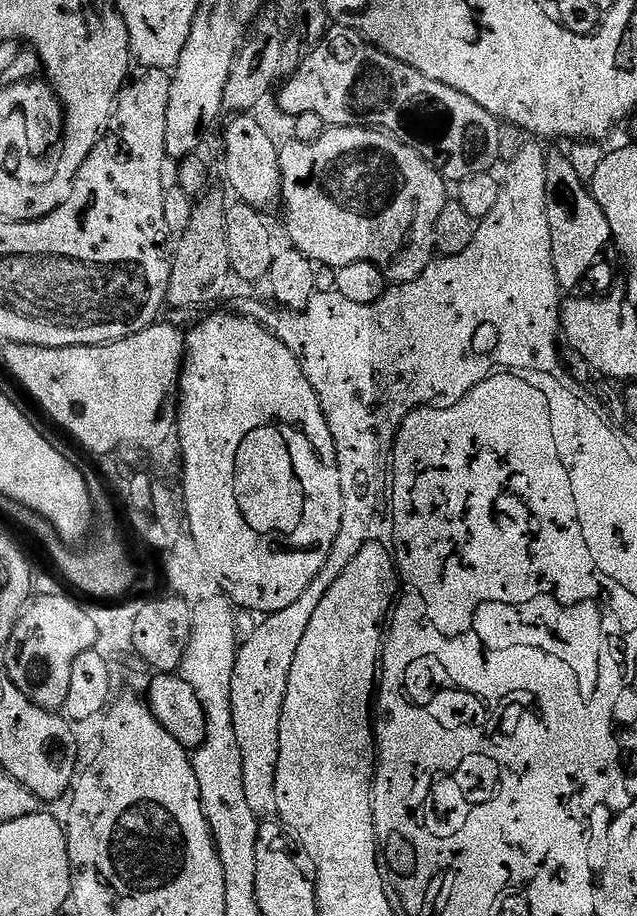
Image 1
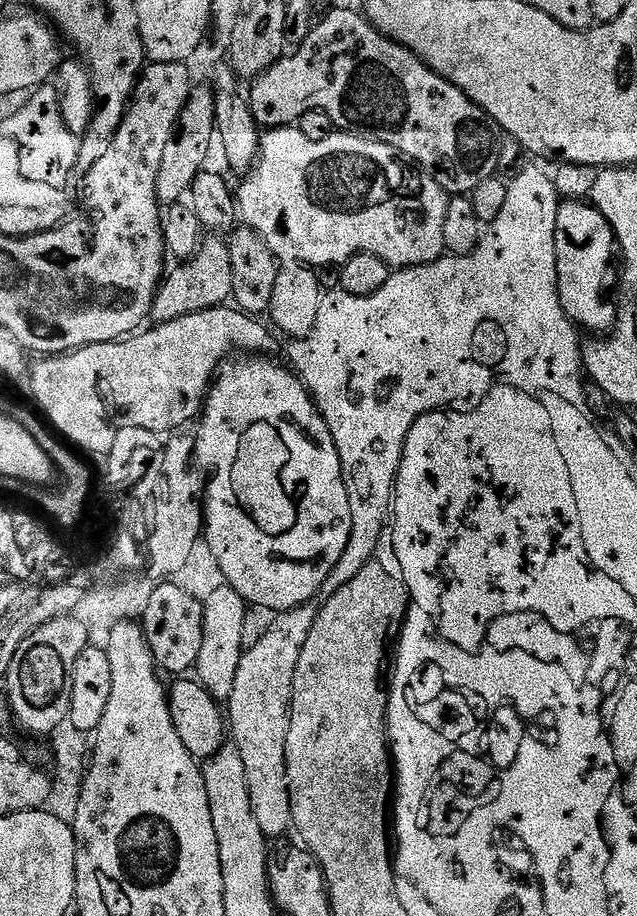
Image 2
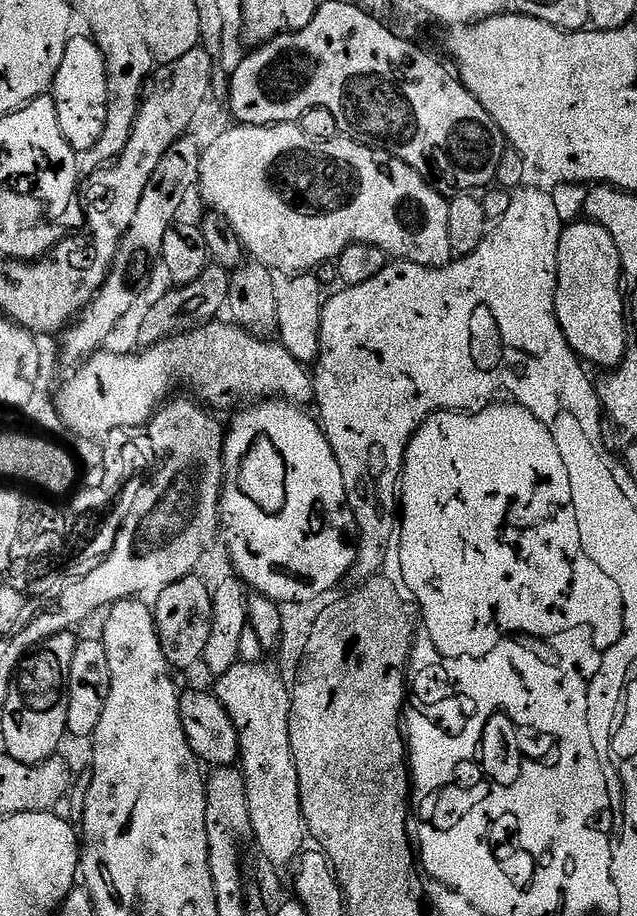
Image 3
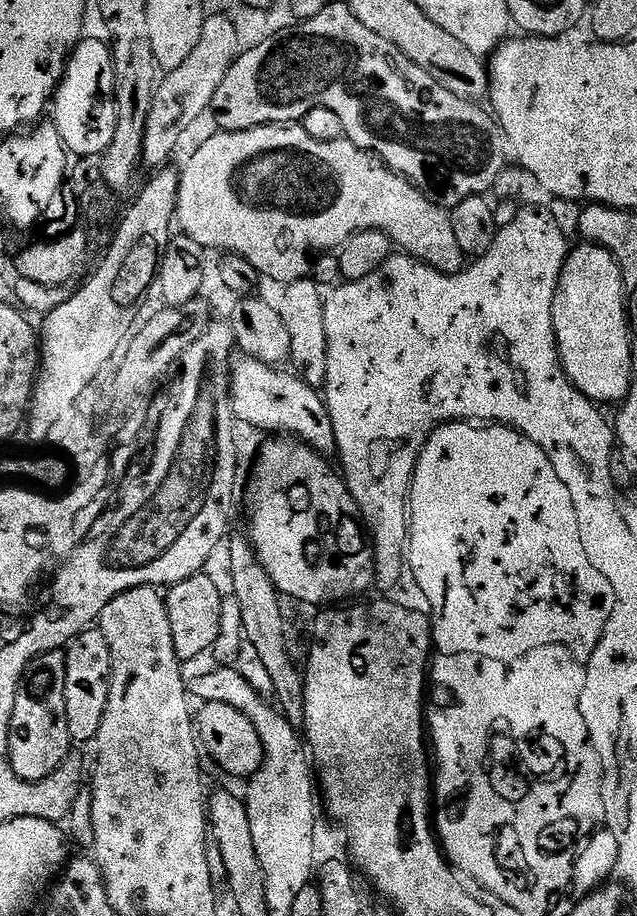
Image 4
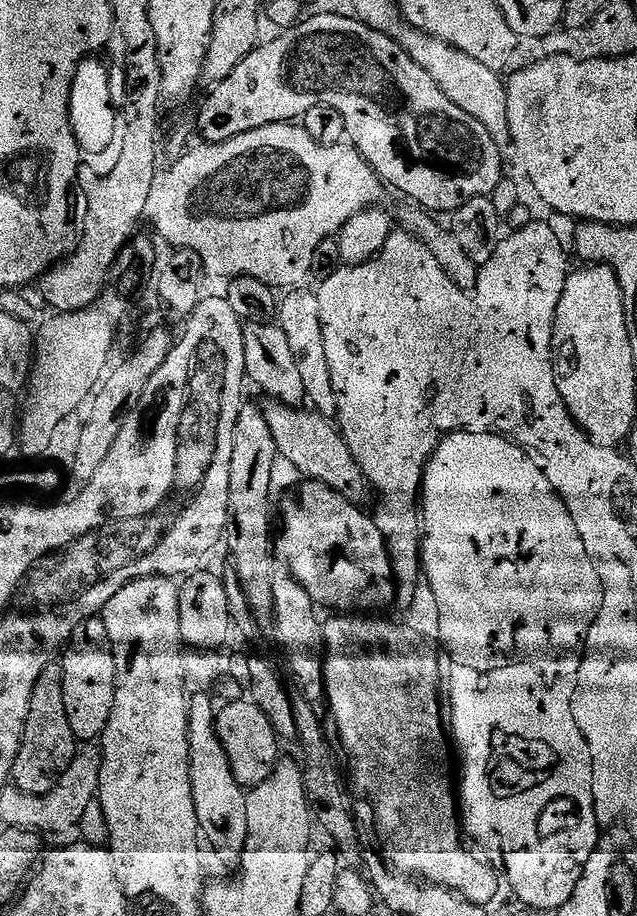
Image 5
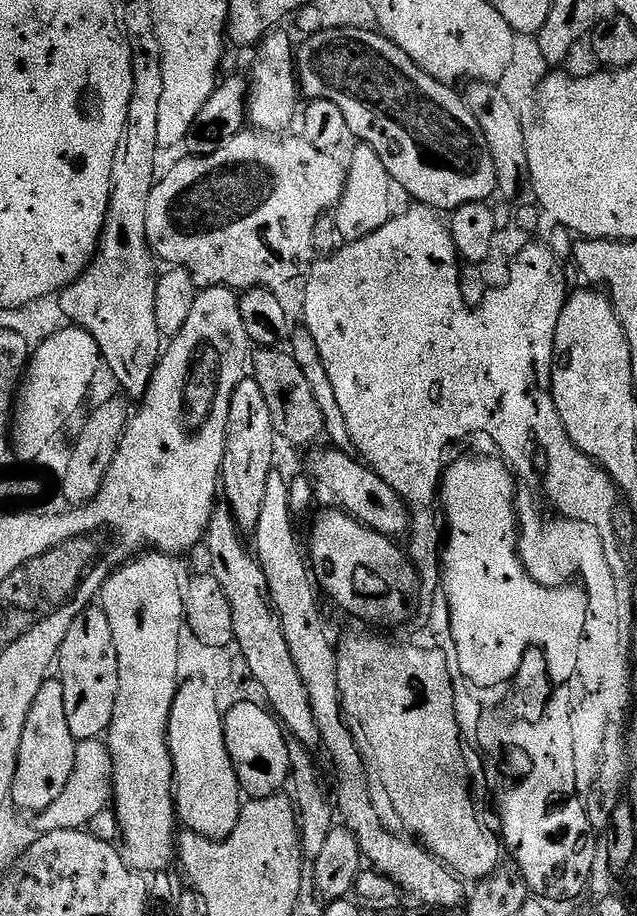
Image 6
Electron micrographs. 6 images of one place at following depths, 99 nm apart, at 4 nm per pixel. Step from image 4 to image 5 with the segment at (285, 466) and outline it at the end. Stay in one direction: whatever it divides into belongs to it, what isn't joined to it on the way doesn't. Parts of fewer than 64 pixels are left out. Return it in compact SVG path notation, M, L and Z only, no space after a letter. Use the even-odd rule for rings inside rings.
M304 482L296 492L296 500L284 500L280 504L278 520L284 525L278 528L278 539L274 552L279 563L310 594L310 598L321 609L336 608L340 614L372 614L385 608L385 601L391 596L388 581L392 578L392 562L388 547L384 545L382 534L375 519L364 513L365 509L342 498L324 484Z

